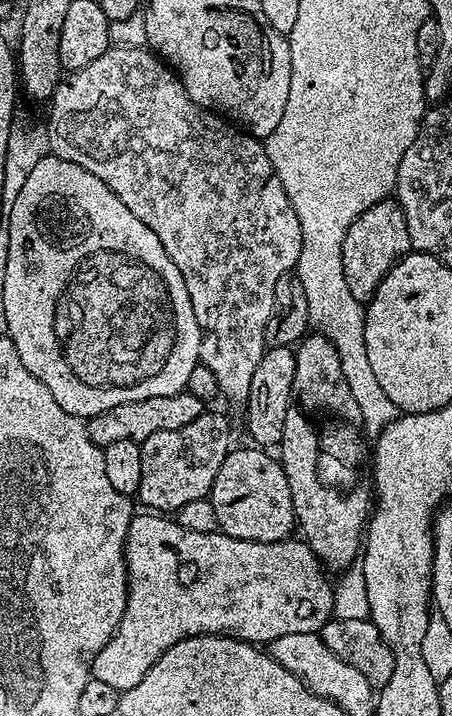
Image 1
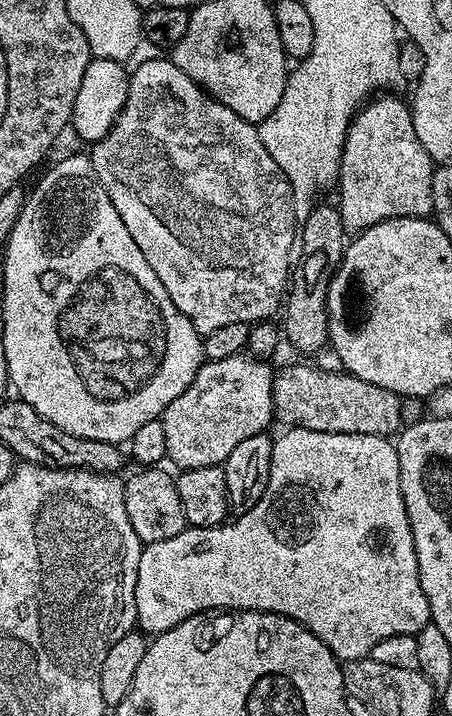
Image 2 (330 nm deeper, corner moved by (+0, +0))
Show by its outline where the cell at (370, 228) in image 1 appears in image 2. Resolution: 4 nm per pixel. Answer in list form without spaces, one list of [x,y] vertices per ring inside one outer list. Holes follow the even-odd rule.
[[[396,94],[369,99],[353,117],[340,159],[338,207],[345,233],[355,234],[390,218],[431,217],[433,171],[426,146],[418,142],[411,107]]]

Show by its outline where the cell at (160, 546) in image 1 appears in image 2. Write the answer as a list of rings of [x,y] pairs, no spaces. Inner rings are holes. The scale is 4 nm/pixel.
[[[285,427],[283,431],[284,433],[280,437],[277,435],[272,442],[270,478],[266,494],[262,494],[262,498],[254,507],[239,513],[219,528],[189,526],[182,534],[166,538],[166,542],[154,542],[141,547],[136,583],[136,623],[139,631],[159,634],[178,626],[178,622],[186,618],[208,614],[213,610],[273,612],[306,626],[306,630],[317,636],[336,655],[337,660],[347,662],[371,657],[374,646],[378,646],[382,638],[415,636],[430,623],[430,602],[426,602],[426,594],[422,594],[422,582],[418,578],[418,554],[414,550],[414,534],[410,530],[410,518],[406,514],[406,502],[402,498],[395,443],[383,436],[370,434],[330,434],[289,427]]]

